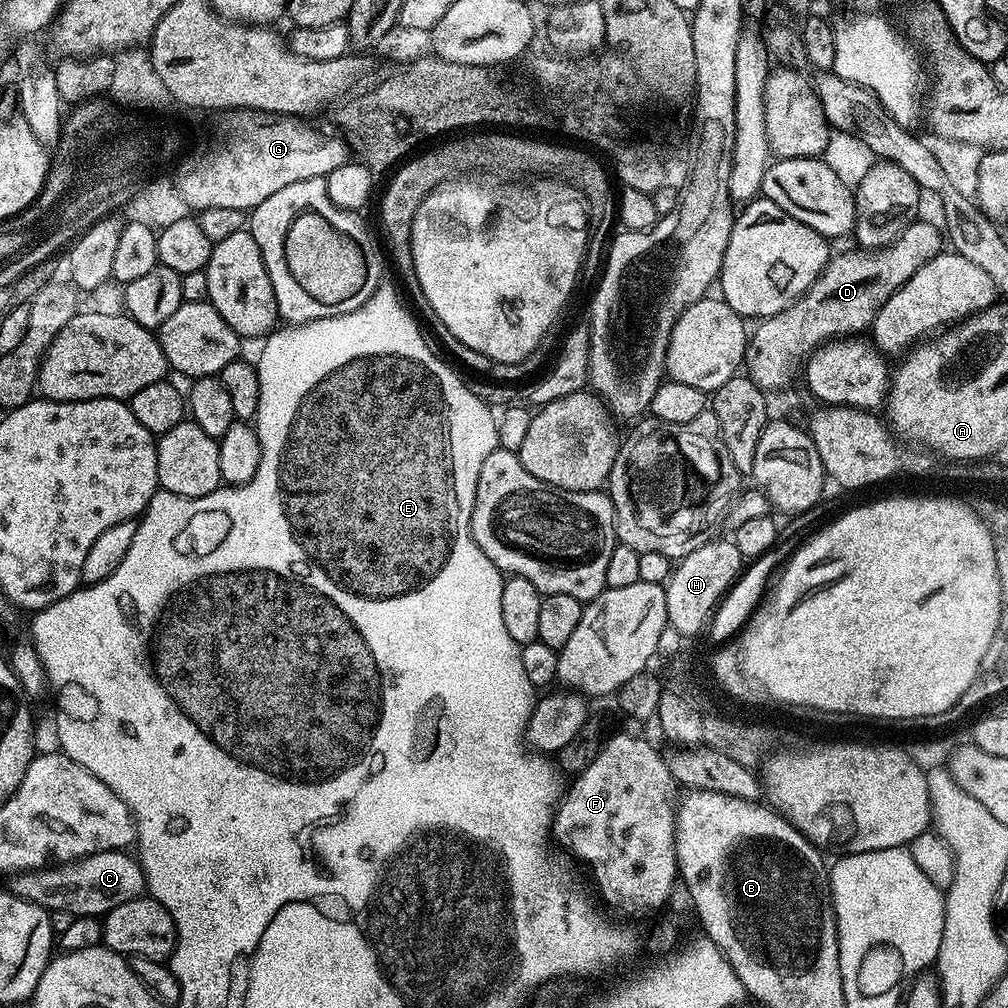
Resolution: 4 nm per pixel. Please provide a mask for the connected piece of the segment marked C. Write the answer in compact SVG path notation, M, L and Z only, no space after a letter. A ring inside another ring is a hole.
M124 850L96 852L92 856L60 862L43 870L24 870L11 877L10 891L23 900L48 909L49 913L70 910L70 914L76 917L103 918L110 910L114 910L114 906L122 906L122 902L130 902L145 895L144 870L140 867L139 859L135 855L127 856L128 854Z

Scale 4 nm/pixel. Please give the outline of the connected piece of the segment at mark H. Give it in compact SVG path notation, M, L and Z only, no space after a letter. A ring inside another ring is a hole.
M731 539L710 540L701 544L673 567L672 575L666 581L664 593L668 622L680 628L680 632L698 632L701 626L712 620L717 605L741 572L742 558L738 554L738 546Z

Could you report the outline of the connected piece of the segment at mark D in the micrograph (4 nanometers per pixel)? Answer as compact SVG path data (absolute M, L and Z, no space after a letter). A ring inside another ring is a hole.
M913 222L898 239L885 248L853 247L853 252L840 252L829 259L819 278L804 291L804 295L778 314L761 319L756 333L746 344L746 368L761 386L781 385L786 374L788 356L807 357L813 348L831 338L848 336L871 329L874 318L889 298L930 258L940 255L946 240L933 226Z

